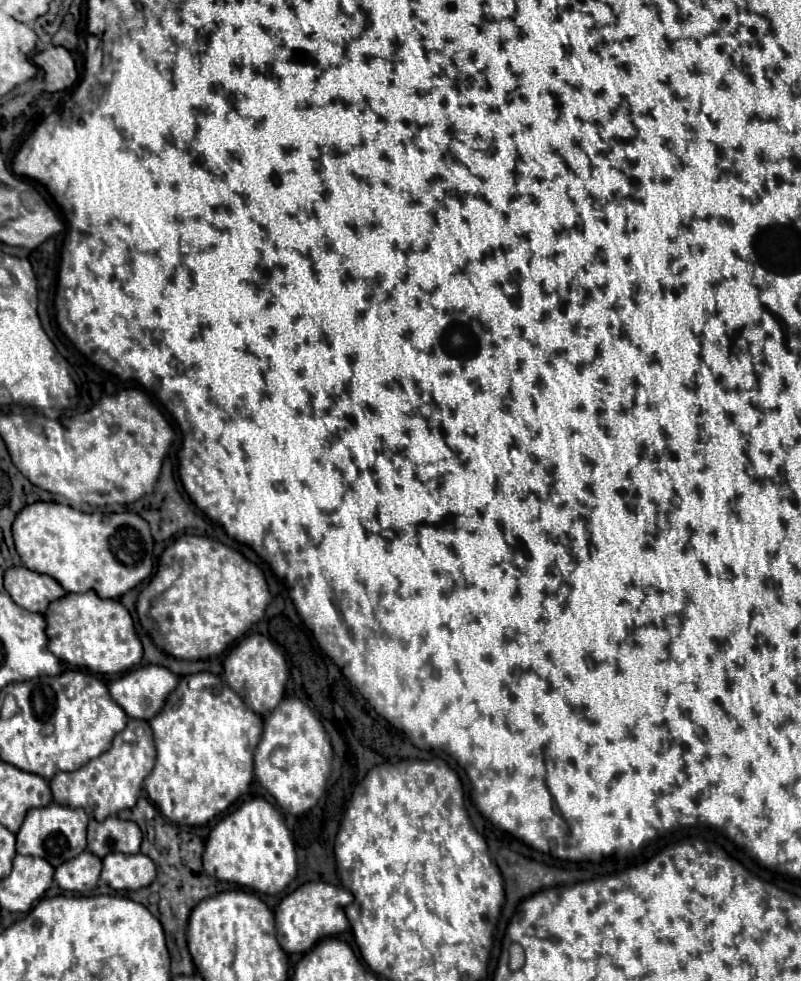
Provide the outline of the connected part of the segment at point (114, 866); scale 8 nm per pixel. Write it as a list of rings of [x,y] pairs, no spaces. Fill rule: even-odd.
[[[112,852],[102,862],[102,880],[114,890],[138,890],[152,884],[156,878],[156,866],[148,856],[124,856]]]

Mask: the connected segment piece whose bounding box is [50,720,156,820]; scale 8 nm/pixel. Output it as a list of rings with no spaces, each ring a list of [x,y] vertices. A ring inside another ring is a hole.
[[[130,720],[122,732],[116,734],[112,748],[90,760],[74,772],[58,772],[50,780],[50,790],[56,804],[70,808],[84,808],[88,816],[104,820],[120,810],[132,808],[142,792],[142,782],[154,768],[156,750],[152,744],[152,730],[146,720]]]

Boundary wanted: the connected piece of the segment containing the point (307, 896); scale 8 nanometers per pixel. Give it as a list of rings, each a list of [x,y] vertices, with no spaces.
[[[308,882],[288,894],[276,908],[276,932],[282,950],[288,954],[302,954],[308,952],[318,940],[344,932],[348,926],[346,908],[352,900],[354,896],[348,890],[326,882]]]

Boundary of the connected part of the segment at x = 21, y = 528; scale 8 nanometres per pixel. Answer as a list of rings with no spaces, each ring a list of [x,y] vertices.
[[[40,502],[16,516],[12,532],[22,564],[52,576],[68,594],[94,590],[100,598],[120,598],[152,574],[150,526],[132,512],[86,514],[64,504]]]

